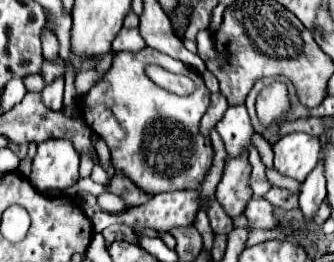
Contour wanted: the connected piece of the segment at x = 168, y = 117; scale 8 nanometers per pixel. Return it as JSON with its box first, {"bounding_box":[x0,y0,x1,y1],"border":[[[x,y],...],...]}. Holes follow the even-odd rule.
{"bounding_box":[80,48,214,194],"border":[[[144,48],[140,52],[116,52],[110,70],[86,96],[80,100],[80,110],[86,124],[108,144],[112,162],[118,170],[138,182],[142,190],[152,194],[168,190],[196,190],[208,168],[212,166],[214,150],[210,140],[198,132],[200,118],[210,106],[210,90],[202,76],[184,62]],[[146,64],[158,64],[168,72],[184,74],[196,82],[196,92],[190,96],[176,96],[156,86],[146,74]]]}

